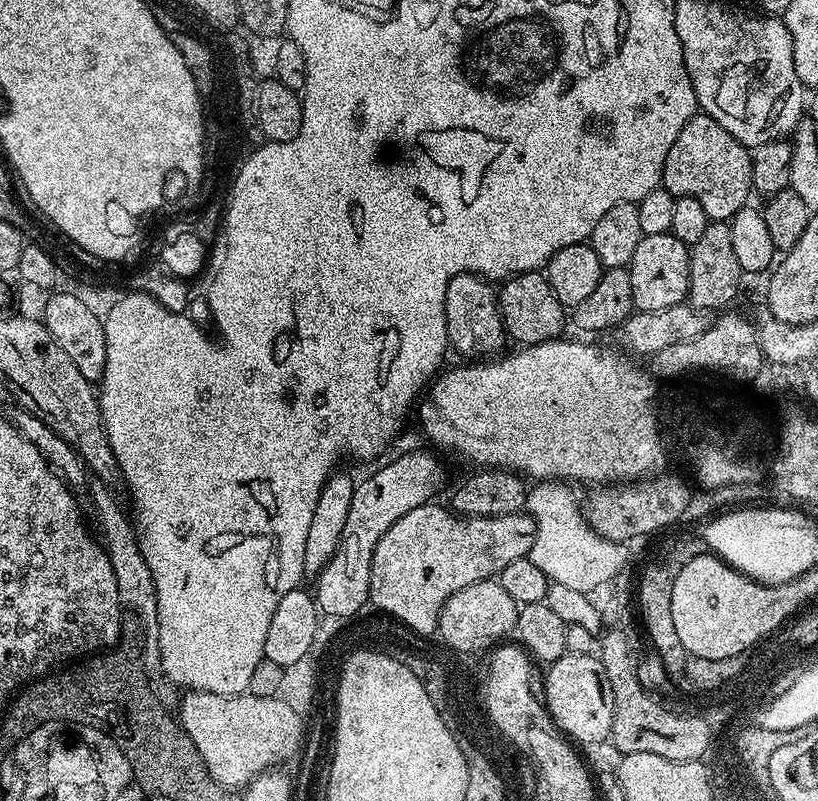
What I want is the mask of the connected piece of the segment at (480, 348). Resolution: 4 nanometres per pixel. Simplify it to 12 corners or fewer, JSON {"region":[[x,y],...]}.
{"region":[[463,272],[446,286],[446,334],[464,358],[506,344],[498,292]]}

